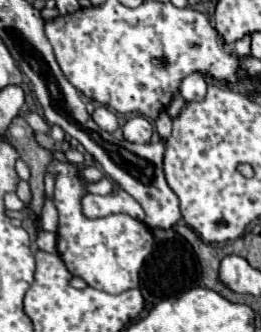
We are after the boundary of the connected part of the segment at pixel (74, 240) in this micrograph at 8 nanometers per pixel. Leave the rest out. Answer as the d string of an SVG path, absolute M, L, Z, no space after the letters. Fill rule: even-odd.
M51 161L47 167L55 173L55 207L59 211L57 253L65 261L69 273L81 277L89 287L119 295L139 285L139 271L153 251L151 229L131 215L115 213L101 219L87 219L81 209L81 199L87 193L79 167L69 161Z

